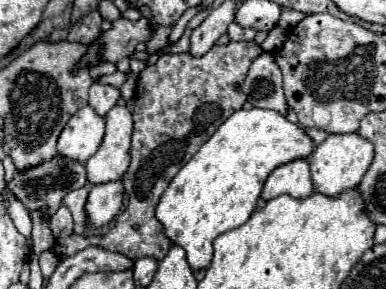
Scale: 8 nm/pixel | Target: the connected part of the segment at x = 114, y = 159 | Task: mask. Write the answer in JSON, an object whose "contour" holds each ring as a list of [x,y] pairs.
{"contour":[[[114,106],[106,116],[106,134],[98,152],[86,162],[86,178],[90,184],[120,180],[130,164],[132,114],[126,106]]]}

